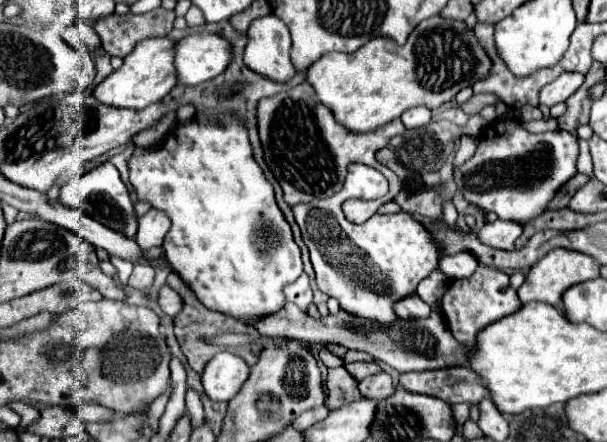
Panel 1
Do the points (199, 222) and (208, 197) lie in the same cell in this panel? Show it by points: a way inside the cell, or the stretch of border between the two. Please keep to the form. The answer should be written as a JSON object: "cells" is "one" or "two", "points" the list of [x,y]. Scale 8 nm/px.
{"cells":"one","points":[[208,215]]}

